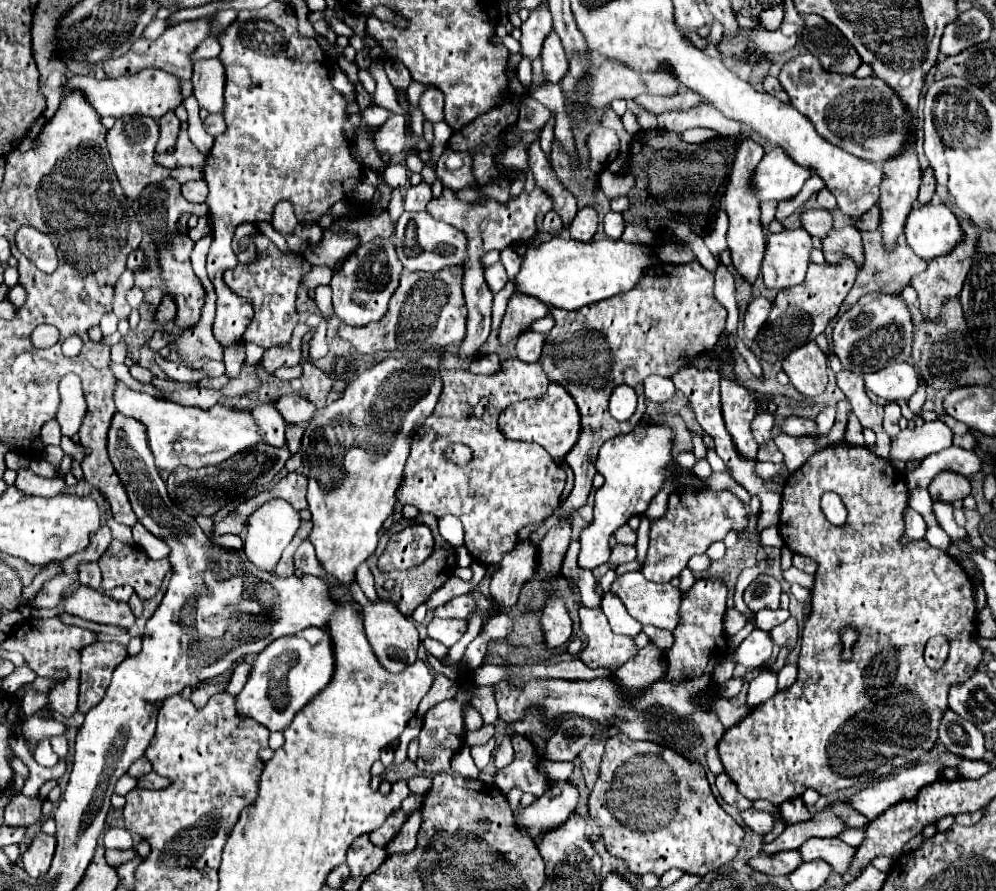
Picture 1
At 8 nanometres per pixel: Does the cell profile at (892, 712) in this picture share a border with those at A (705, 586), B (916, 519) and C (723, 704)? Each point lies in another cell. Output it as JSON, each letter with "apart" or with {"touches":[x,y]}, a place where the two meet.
{"A":{"touches":[721,737]},"B":{"touches":[904,530]},"C":{"touches":[740,720]}}

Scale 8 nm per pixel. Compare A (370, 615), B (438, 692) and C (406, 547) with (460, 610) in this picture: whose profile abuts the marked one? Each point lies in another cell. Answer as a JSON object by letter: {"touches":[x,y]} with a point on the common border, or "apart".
{"A":"apart","B":"apart","C":"apart"}

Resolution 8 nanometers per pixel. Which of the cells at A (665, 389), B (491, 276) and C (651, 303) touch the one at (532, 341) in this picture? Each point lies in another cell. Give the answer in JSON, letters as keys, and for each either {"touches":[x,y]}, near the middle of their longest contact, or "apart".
{"A":"apart","B":"apart","C":{"touches":[541,347]}}

